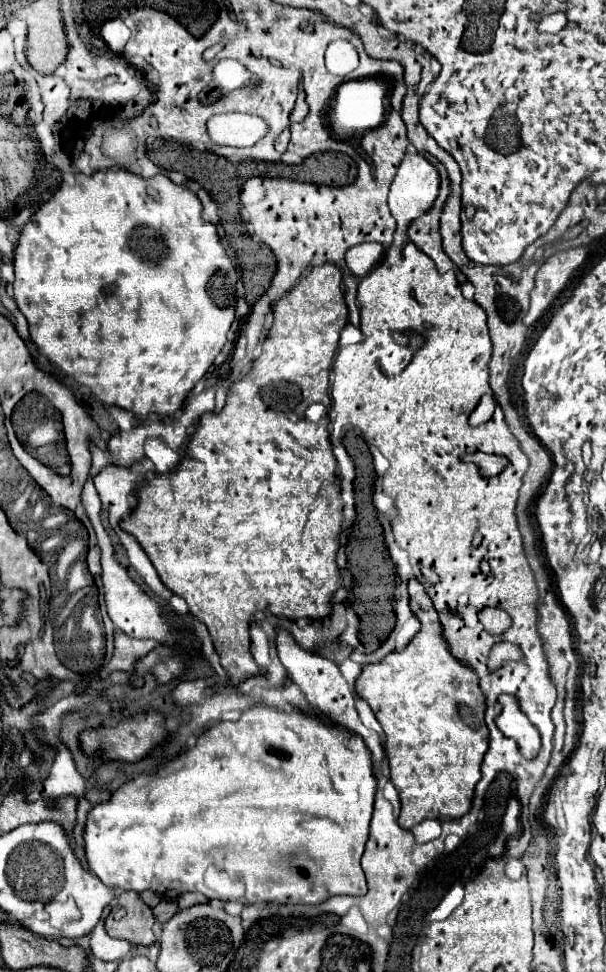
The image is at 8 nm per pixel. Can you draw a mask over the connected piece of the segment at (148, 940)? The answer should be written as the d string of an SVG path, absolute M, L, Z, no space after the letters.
M123 891L117 897L115 909L123 909L125 915L121 919L115 919L115 913L111 913L105 921L105 929L115 939L125 939L135 945L153 945L157 939L153 935L153 911L147 907L141 897L135 891Z

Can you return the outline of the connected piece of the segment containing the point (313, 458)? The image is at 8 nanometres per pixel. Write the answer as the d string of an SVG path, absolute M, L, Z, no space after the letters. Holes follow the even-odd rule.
M331 263L313 267L313 271L309 271L305 277L301 277L301 281L285 297L275 301L273 313L275 313L275 319L273 319L269 337L263 343L261 355L255 359L249 375L231 385L231 389L227 393L227 405L223 407L223 411L221 413L207 413L205 417L201 417L199 429L191 437L191 441L187 445L187 455L183 457L181 465L167 475L159 475L153 481L145 481L139 487L139 505L135 507L135 511L131 513L129 519L121 521L121 529L127 531L129 535L133 535L137 539L137 543L143 547L143 551L151 559L153 567L157 569L163 585L167 589L171 589L175 595L179 595L181 599L185 599L189 613L207 625L211 639L213 639L213 645L215 645L215 651L219 653L219 663L227 671L233 687L237 687L239 683L243 683L245 679L249 679L253 675L261 675L261 669L255 663L251 649L249 649L251 647L249 627L253 625L257 613L269 611L271 615L287 617L291 621L297 621L301 617L321 621L331 613L333 593L343 587L341 569L335 561L337 549L339 549L339 535L343 531L343 499L341 499L341 481L337 477L337 459L333 455L333 443L329 439L329 429L319 427L317 423L311 423L305 417L305 409L313 403L331 405L329 369L331 369L333 357L339 349L339 333L347 325L347 317L349 317L347 305L345 305L345 293L343 293L343 285L341 285L341 271ZM161 479L169 481L169 489L155 493L155 489L157 489L155 485L159 485Z

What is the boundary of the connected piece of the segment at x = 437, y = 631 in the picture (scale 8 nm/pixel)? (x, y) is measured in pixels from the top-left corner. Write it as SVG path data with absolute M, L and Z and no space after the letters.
M419 581L409 583L411 609L421 621L421 631L409 641L403 651L387 655L381 663L365 665L357 679L357 695L369 703L377 721L381 723L387 743L387 759L391 767L391 781L401 797L399 825L411 829L423 819L459 819L469 813L473 803L473 789L481 779L481 761L489 749L489 729L485 725L485 695L479 687L479 677L473 669L457 661L445 645L443 625L431 597L425 593Z

